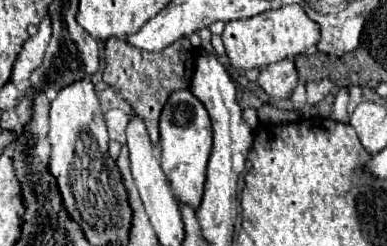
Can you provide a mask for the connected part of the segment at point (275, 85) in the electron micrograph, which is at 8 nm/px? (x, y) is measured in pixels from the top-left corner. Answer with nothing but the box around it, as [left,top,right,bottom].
[259,59,297,99]

